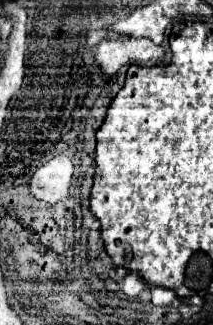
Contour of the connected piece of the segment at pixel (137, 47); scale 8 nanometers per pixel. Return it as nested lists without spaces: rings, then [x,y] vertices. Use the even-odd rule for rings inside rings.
[[[125,39],[125,41],[103,41],[95,49],[95,65],[107,77],[113,77],[127,63],[161,61],[165,51],[151,39]]]

